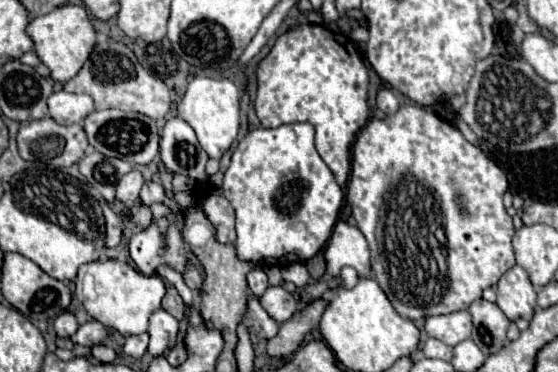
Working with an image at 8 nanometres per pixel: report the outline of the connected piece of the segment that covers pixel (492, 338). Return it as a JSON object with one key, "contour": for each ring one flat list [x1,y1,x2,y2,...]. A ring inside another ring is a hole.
{"contour":[[476,300,468,308,474,332,472,340,478,344,478,348,484,352,484,356,490,356,498,352,506,344,506,330,510,326,510,320,498,312,498,306,488,300]]}

